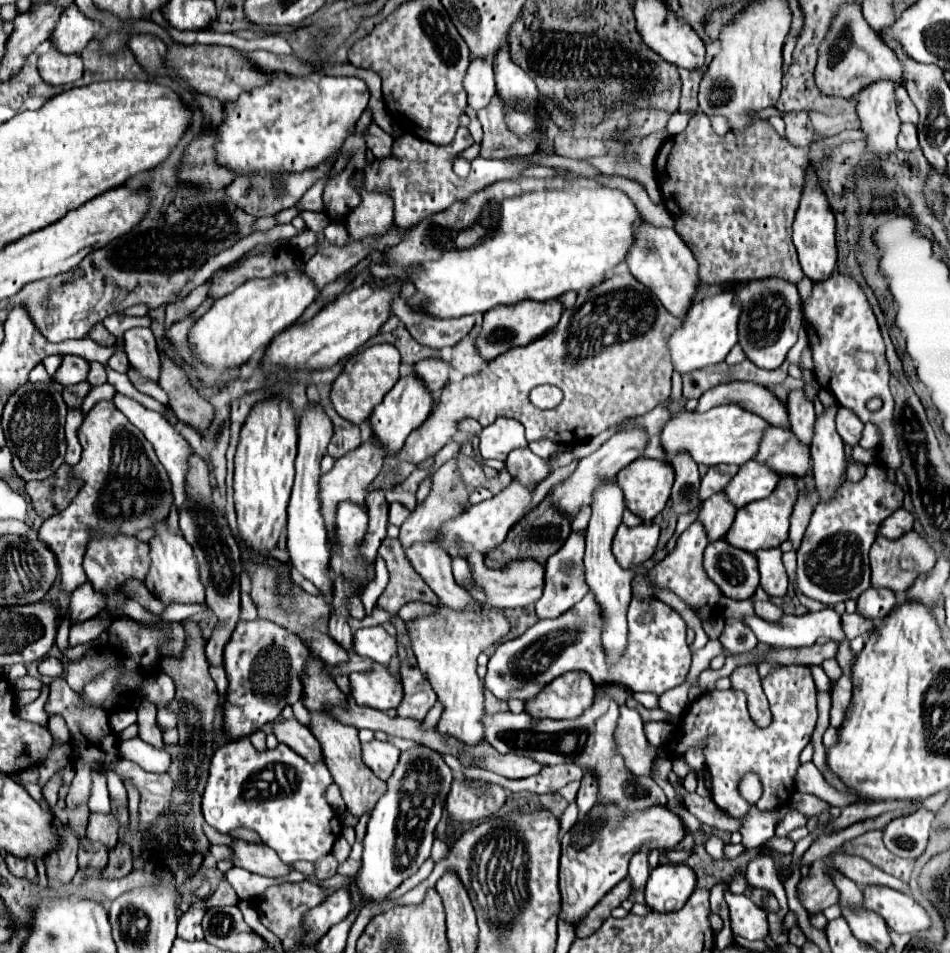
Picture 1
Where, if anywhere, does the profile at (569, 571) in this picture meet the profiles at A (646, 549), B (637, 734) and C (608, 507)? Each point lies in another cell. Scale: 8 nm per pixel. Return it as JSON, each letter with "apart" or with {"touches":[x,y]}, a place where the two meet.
{"A":"apart","B":"apart","C":{"touches":[583,563]}}

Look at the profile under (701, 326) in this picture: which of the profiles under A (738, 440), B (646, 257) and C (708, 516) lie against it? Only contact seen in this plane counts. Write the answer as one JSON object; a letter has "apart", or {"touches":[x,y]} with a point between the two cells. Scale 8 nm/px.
{"A":"apart","B":{"touches":[687,311]},"C":"apart"}

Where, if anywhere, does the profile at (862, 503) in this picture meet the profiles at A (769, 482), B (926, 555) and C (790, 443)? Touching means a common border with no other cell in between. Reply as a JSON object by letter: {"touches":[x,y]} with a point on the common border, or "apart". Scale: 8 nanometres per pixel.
{"A":"apart","B":{"touches":[869,560]},"C":"apart"}

